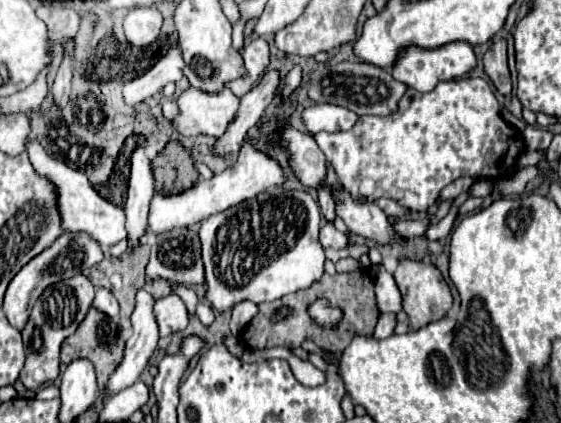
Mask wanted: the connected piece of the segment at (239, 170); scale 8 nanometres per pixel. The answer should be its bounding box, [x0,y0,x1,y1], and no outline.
[147,144,285,234]

